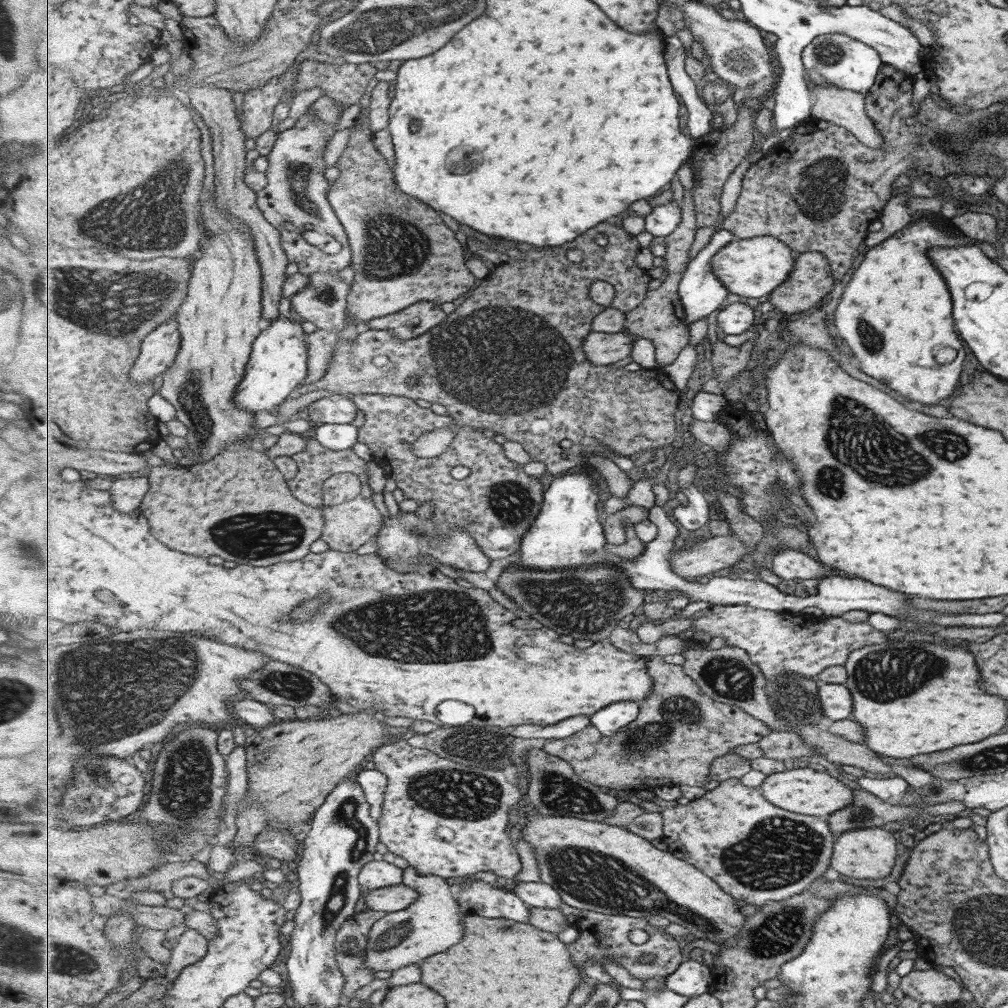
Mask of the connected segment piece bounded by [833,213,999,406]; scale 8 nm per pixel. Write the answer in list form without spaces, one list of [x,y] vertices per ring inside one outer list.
[[[930,213],[926,218],[917,218],[915,221],[911,221],[909,224],[905,224],[903,228],[899,228],[897,232],[894,232],[889,238],[885,238],[885,240],[881,240],[879,244],[871,245],[866,248],[865,252],[862,254],[864,256],[863,260],[861,260],[860,266],[857,266],[854,270],[849,274],[851,278],[849,278],[849,282],[845,286],[841,297],[839,298],[839,303],[837,307],[835,307],[835,311],[833,314],[833,323],[835,329],[837,330],[838,336],[842,339],[842,341],[847,344],[850,352],[853,352],[853,356],[857,356],[857,358],[853,359],[853,361],[857,361],[856,365],[859,368],[859,364],[861,364],[861,372],[865,372],[867,376],[871,376],[871,378],[875,378],[875,380],[879,380],[883,386],[887,386],[889,390],[893,390],[893,393],[897,393],[899,396],[905,397],[903,400],[907,400],[907,402],[918,402],[921,405],[925,406],[933,406],[937,404],[940,400],[950,399],[954,392],[958,389],[959,385],[959,376],[961,376],[961,368],[963,368],[963,364],[937,364],[935,362],[935,354],[937,354],[937,350],[941,350],[941,348],[945,348],[945,346],[949,346],[949,348],[953,348],[956,352],[963,352],[965,348],[963,348],[963,342],[957,338],[957,334],[955,334],[955,330],[953,330],[953,320],[951,320],[951,316],[947,316],[947,288],[945,288],[945,282],[941,280],[941,276],[933,270],[933,266],[927,262],[927,258],[925,258],[925,250],[929,250],[929,248],[935,245],[947,245],[947,247],[951,247],[953,244],[957,243],[971,243],[973,245],[977,245],[991,261],[997,262],[998,252],[996,252],[989,243],[986,241],[977,241],[975,239],[971,239],[967,236],[964,236],[961,232],[947,232],[945,230],[945,221],[947,219],[941,220],[941,215],[939,213]]]

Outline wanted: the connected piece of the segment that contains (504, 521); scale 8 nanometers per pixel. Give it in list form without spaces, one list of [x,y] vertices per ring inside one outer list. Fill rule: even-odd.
[[[358,394],[352,396],[354,402],[357,404],[357,407],[360,411],[364,413],[364,424],[358,429],[359,440],[358,442],[364,443],[365,445],[371,446],[373,448],[373,452],[375,452],[375,460],[381,464],[383,471],[386,472],[386,477],[392,477],[395,479],[396,487],[402,492],[403,499],[412,499],[415,500],[418,504],[423,502],[431,502],[433,504],[433,519],[435,519],[435,523],[437,523],[437,531],[443,535],[451,535],[453,531],[457,530],[457,526],[461,525],[461,527],[465,527],[475,541],[477,541],[480,548],[489,556],[490,559],[498,559],[498,558],[507,558],[507,556],[515,555],[520,552],[521,546],[524,542],[525,533],[529,531],[533,523],[536,522],[537,517],[540,515],[541,509],[544,506],[544,494],[543,484],[539,482],[537,476],[528,476],[525,474],[525,470],[523,470],[523,464],[515,464],[515,462],[511,462],[507,456],[505,456],[505,452],[503,452],[503,446],[501,444],[497,444],[495,440],[491,438],[487,438],[483,432],[477,432],[477,430],[471,430],[471,428],[467,427],[459,427],[457,420],[453,419],[449,414],[445,413],[443,416],[439,416],[439,414],[433,414],[431,410],[427,408],[421,408],[414,399],[407,398],[406,396],[393,396],[393,395],[384,395],[384,394]],[[451,427],[451,429],[455,430],[456,436],[459,438],[455,438],[454,443],[451,447],[449,447],[443,454],[436,456],[435,458],[421,458],[415,454],[413,451],[413,444],[417,442],[417,438],[421,438],[423,434],[427,432],[431,432],[433,429],[437,430],[438,428],[447,428]],[[455,466],[465,466],[471,470],[470,474],[466,478],[458,478],[458,475],[455,474],[453,476],[453,471]]]

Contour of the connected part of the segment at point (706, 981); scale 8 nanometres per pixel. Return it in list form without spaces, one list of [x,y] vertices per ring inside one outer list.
[[[686,959],[673,974],[667,976],[667,988],[687,997],[698,997],[709,993],[715,983],[711,966]]]

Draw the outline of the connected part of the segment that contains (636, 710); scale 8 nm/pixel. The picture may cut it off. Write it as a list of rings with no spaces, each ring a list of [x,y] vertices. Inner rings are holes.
[[[619,701],[601,709],[592,716],[591,722],[603,735],[611,736],[630,725],[640,715],[641,701]]]

